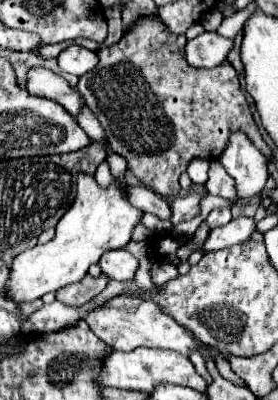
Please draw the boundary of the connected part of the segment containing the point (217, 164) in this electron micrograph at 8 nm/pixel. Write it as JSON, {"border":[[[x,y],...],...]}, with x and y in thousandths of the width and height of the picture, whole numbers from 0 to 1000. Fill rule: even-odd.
{"border":[[[755,400],[755,445],[734,460],[748,485],[770,490],[799,490],[799,495],[842,495],[849,475],[842,475],[842,450],[827,445],[827,435],[813,430],[813,420],[799,415],[791,400]]]}

